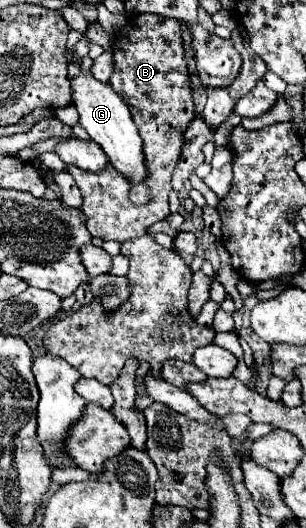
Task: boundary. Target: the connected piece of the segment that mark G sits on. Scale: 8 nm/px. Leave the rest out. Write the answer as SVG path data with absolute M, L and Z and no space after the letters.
M80 72L74 78L70 78L70 88L72 88L74 106L80 114L80 126L90 134L94 142L100 144L100 148L106 152L112 166L132 182L132 192L130 192L132 202L138 206L146 204L150 200L150 192L146 190L146 184L144 184L146 162L142 154L142 138L138 130L134 128L132 114L126 102L108 84L96 80L92 72Z

